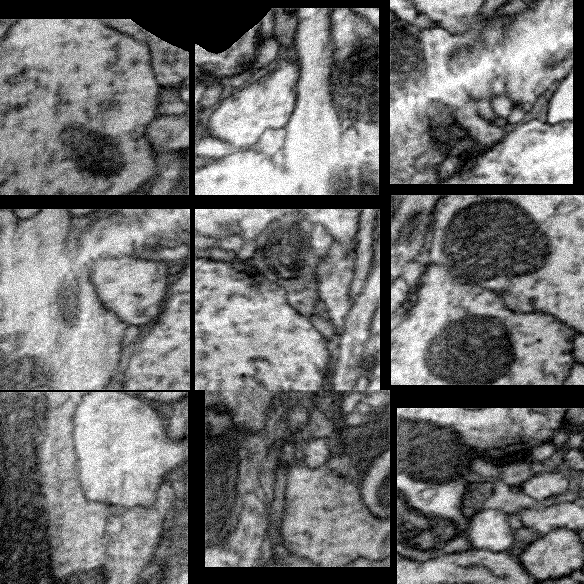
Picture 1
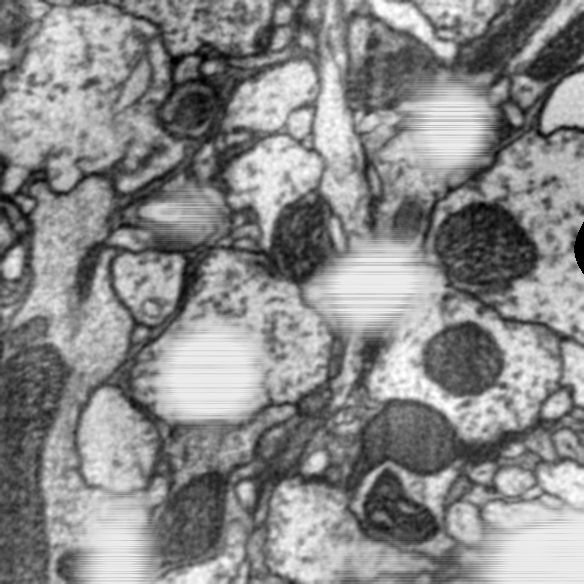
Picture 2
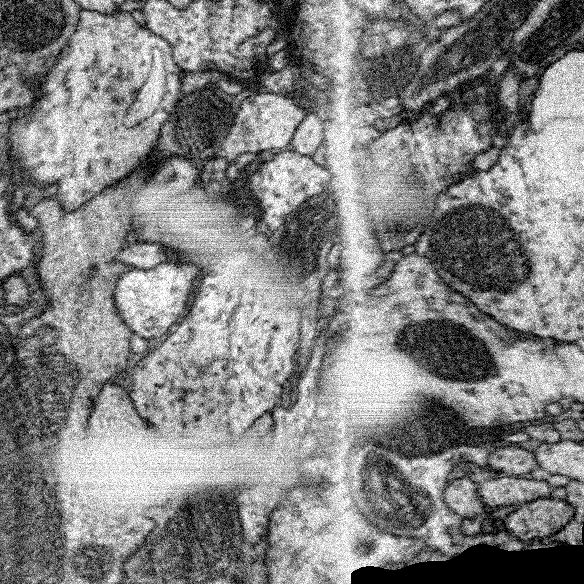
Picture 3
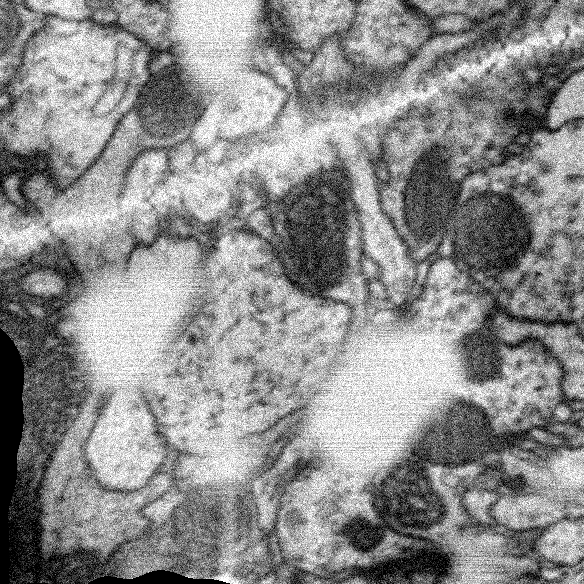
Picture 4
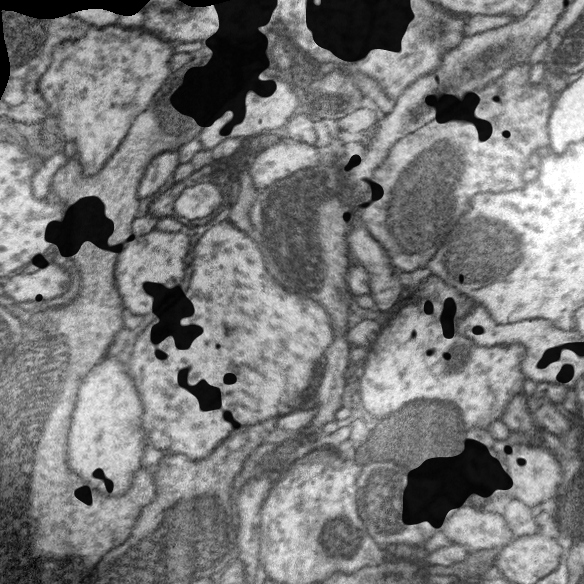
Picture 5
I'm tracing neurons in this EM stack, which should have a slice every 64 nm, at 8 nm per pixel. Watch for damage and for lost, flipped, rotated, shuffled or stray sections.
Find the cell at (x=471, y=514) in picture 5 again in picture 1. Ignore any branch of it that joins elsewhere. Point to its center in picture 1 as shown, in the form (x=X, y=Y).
(x=570, y=516)

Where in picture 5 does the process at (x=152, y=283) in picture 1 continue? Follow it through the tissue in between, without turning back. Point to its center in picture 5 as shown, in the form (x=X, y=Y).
(x=147, y=271)

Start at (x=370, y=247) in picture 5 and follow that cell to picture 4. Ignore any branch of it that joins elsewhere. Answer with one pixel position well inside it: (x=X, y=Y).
(x=382, y=244)

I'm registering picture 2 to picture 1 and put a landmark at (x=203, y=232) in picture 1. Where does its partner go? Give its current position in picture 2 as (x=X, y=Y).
(x=224, y=226)

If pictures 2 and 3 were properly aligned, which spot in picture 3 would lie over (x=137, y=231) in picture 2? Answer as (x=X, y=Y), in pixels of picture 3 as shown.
(x=142, y=249)

